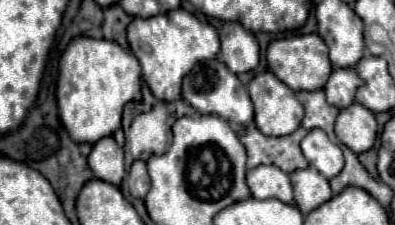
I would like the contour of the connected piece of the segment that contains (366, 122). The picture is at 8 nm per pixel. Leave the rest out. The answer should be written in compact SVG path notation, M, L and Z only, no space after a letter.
M352 103L350 107L340 111L336 119L336 137L348 145L354 153L368 151L376 141L378 123L370 109L364 109L360 103Z

